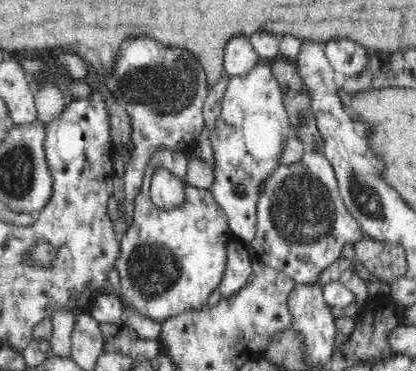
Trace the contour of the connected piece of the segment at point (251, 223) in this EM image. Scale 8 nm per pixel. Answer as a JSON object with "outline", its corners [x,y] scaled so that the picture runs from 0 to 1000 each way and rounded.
{"outline":[[[644,170],[618,173],[594,199],[550,213],[531,305],[502,353],[517,426],[517,480],[505,509],[546,585],[555,625],[594,655],[611,644],[615,628],[625,501],[666,458],[685,375],[707,361],[673,226]]]}

